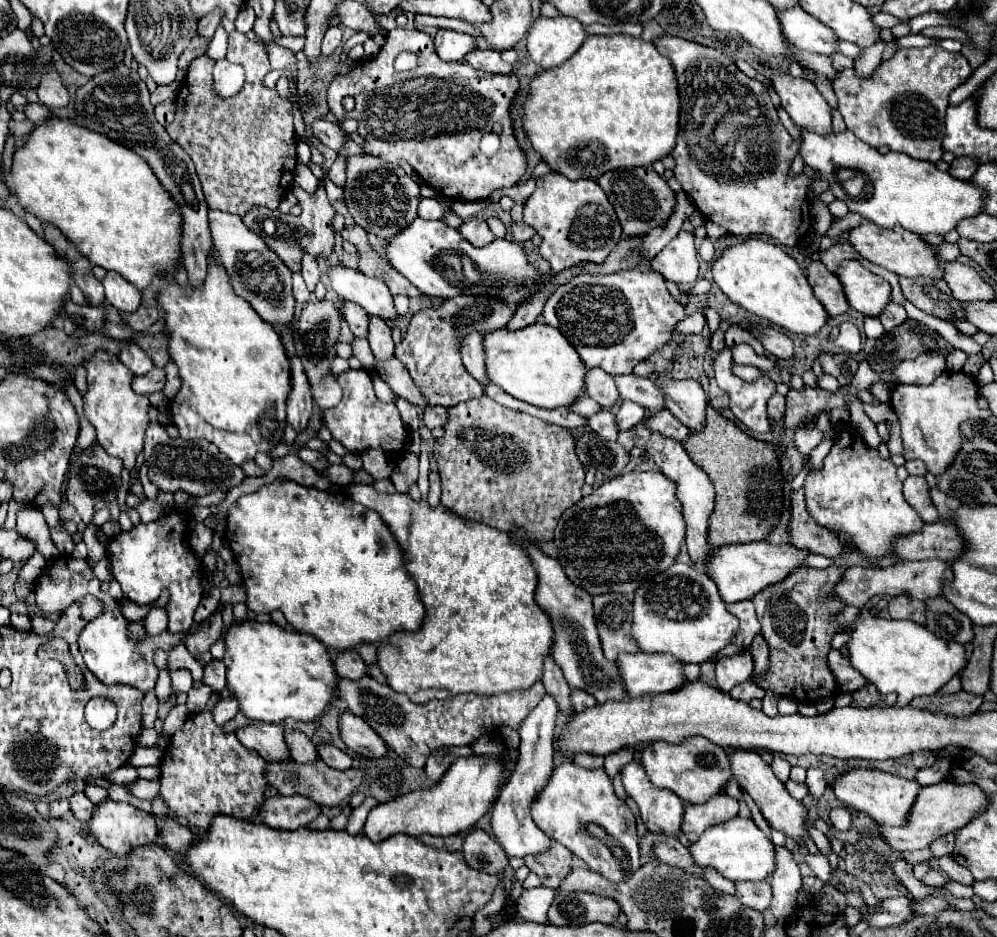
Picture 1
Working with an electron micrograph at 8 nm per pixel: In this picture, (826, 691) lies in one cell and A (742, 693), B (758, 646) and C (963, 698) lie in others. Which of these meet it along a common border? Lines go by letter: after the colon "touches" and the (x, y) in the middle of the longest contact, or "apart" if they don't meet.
A: touches (759, 686)
B: touches (768, 655)
C: apart

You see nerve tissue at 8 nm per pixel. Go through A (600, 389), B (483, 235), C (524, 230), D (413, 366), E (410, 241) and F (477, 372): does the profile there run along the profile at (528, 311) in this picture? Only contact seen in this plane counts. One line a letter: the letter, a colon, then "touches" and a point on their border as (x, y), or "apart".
A: apart
B: apart
C: apart
D: touches (510, 317)
E: touches (527, 301)
F: apart

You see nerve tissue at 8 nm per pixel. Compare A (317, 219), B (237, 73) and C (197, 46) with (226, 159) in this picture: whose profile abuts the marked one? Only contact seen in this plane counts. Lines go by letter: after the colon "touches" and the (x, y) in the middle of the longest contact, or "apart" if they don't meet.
A: touches (260, 206)
B: touches (212, 80)
C: touches (194, 58)

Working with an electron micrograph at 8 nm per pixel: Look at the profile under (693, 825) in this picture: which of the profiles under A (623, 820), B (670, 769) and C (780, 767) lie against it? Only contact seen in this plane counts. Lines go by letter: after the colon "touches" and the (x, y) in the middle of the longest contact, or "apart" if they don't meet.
A: apart
B: touches (704, 802)
C: apart

